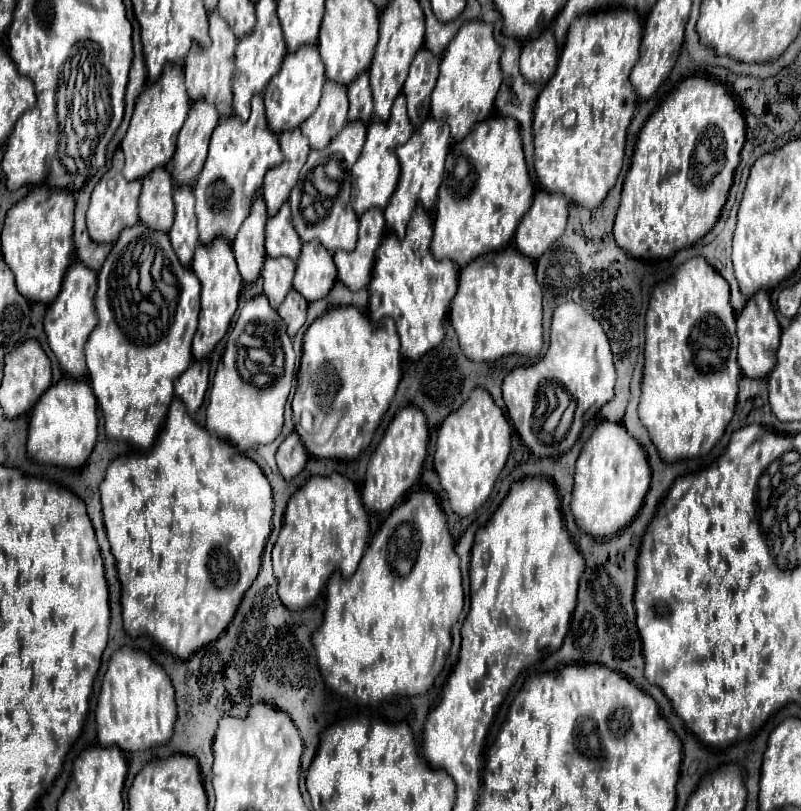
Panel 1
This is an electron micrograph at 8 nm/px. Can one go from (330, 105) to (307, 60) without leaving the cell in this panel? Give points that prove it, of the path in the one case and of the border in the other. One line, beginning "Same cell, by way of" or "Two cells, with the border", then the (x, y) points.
Two cells, with the border (299, 128), (318, 108), (322, 89), (327, 79)

